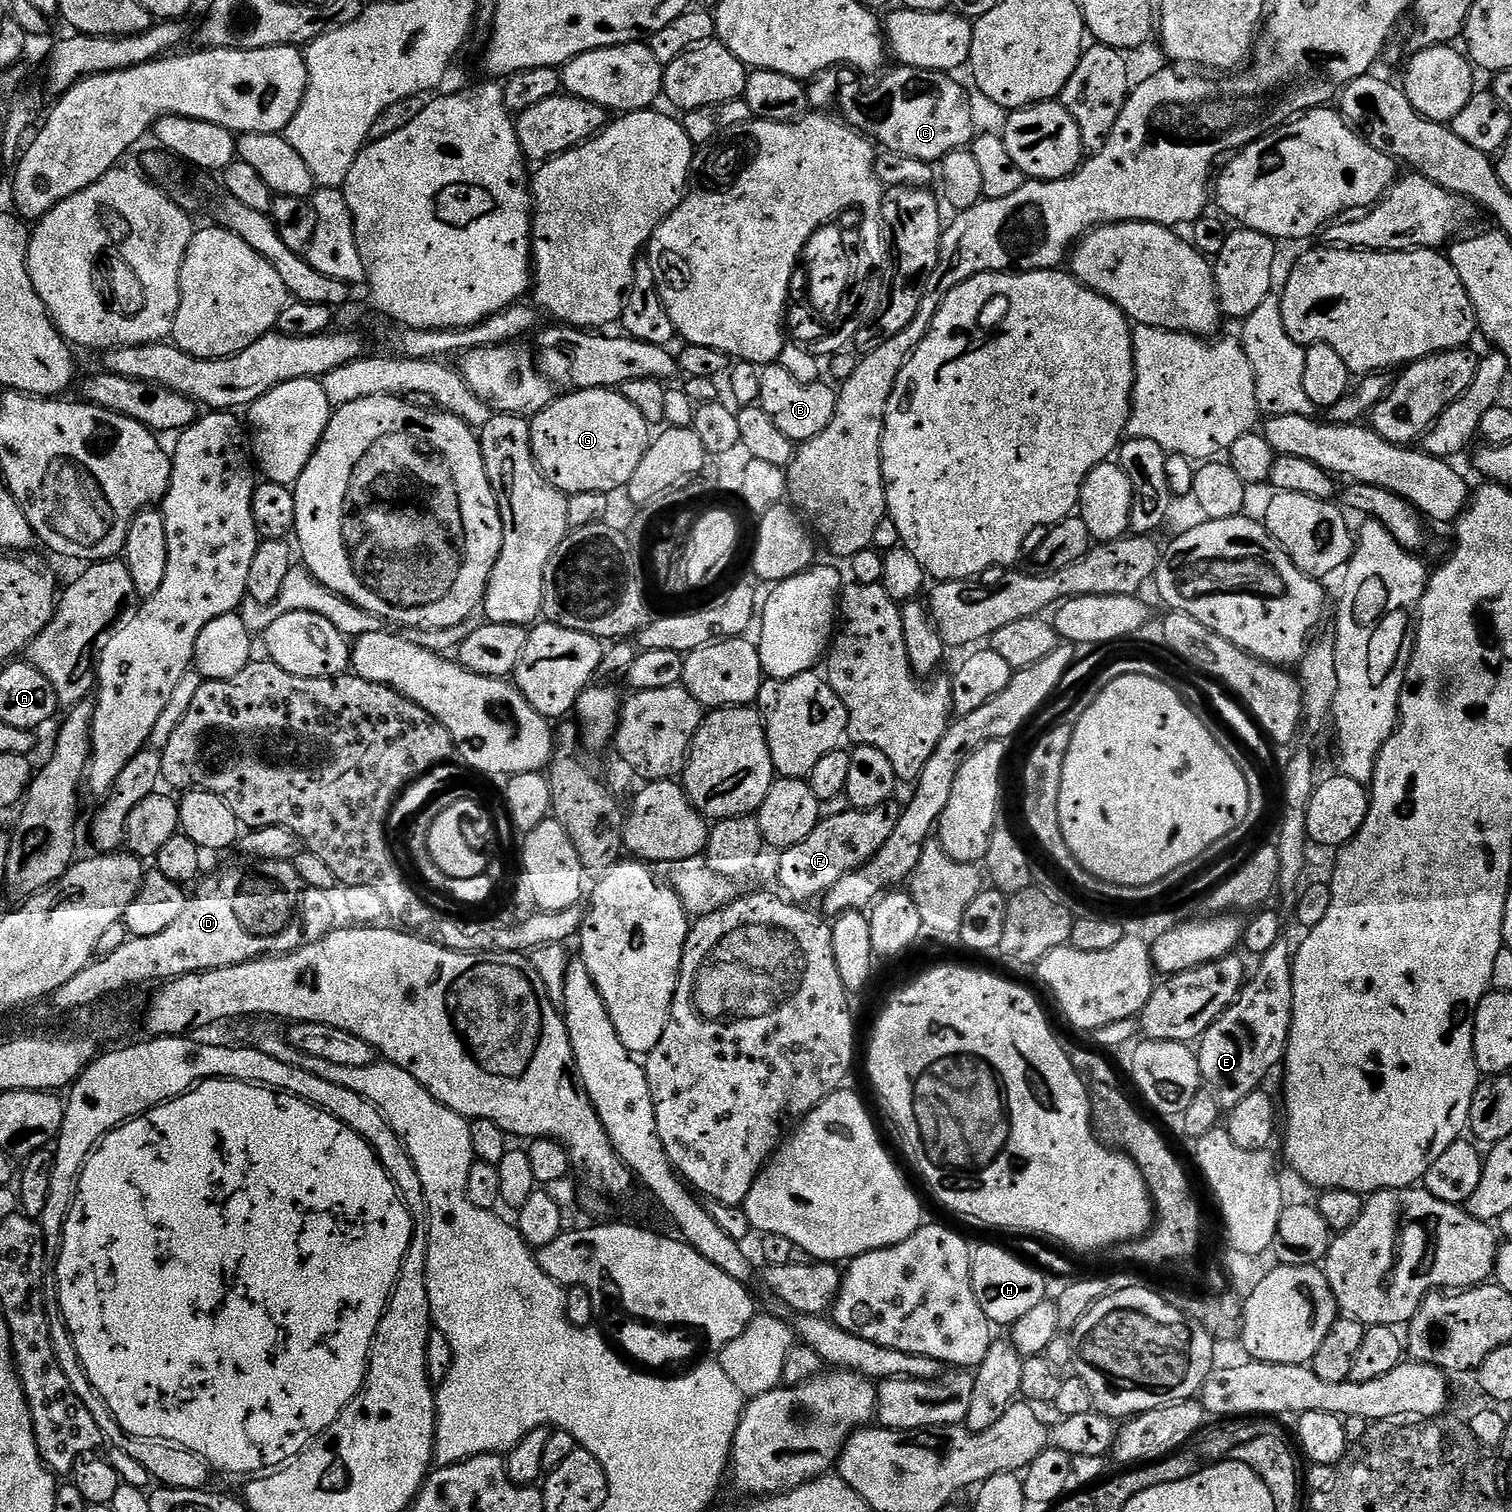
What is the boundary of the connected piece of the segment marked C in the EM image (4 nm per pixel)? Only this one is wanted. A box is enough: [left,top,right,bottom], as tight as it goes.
[840,68,974,162]

